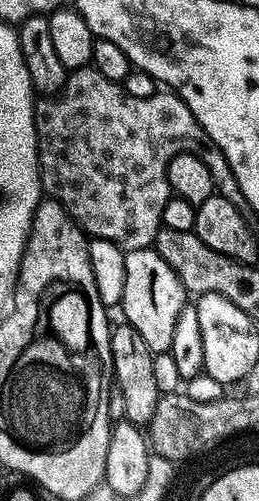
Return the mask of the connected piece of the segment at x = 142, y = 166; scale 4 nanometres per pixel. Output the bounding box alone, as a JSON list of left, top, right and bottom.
[34,65,200,252]

